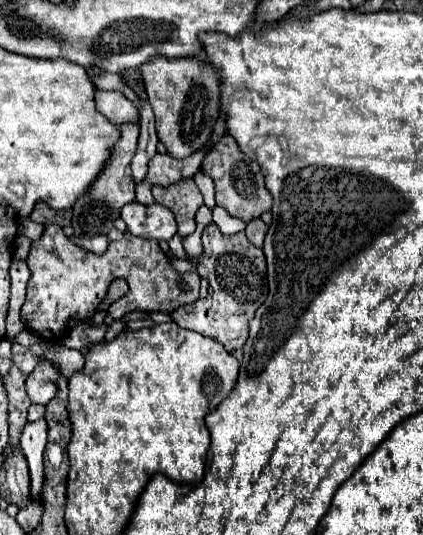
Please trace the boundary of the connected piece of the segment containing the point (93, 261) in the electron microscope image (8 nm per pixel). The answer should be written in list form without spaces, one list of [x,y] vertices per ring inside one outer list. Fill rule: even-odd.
[[[45,225],[43,235],[37,241],[31,241],[31,251],[25,261],[31,277],[27,283],[27,299],[21,307],[21,321],[25,329],[39,333],[43,341],[59,341],[69,317],[91,317],[105,297],[109,283],[117,277],[123,277],[129,283],[129,293],[109,307],[113,319],[121,319],[131,311],[173,313],[173,309],[191,305],[199,299],[199,275],[195,271],[177,273],[157,241],[135,237],[129,231],[121,241],[109,241],[103,255],[95,255],[67,239],[59,225]],[[181,281],[189,285],[185,293],[179,289]]]

